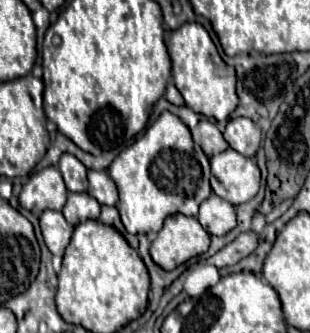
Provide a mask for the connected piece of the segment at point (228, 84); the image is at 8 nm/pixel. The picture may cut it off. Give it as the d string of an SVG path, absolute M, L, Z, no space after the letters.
M198 22L184 24L184 26L176 28L176 30L170 34L166 46L168 46L170 58L172 58L174 84L176 84L176 88L180 90L180 94L184 96L186 106L190 106L190 108L192 108L194 112L198 112L198 114L212 116L212 118L216 118L218 122L228 120L228 116L230 116L230 114L236 110L236 106L238 106L238 96L236 96L236 72L232 70L232 66L228 66L228 64L220 58L220 54L218 54L218 50L216 50L216 46L214 46L210 34L206 32L206 28L204 28L202 24L198 24Z

